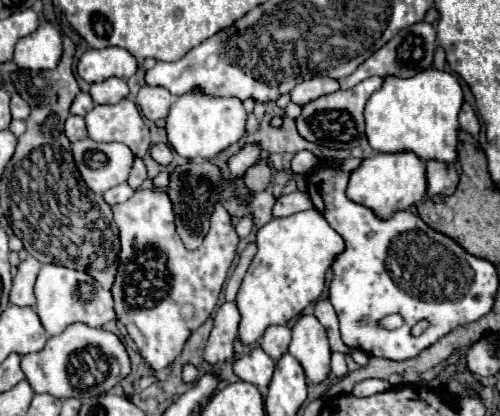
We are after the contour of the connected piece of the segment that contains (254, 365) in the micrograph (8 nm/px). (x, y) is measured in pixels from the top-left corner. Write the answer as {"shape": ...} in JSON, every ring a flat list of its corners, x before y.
{"shape":[[260,346,248,348,248,352,242,358,234,360,234,374,244,382,256,384,260,390,264,390,270,384,272,372,274,360,264,350,260,350]]}

